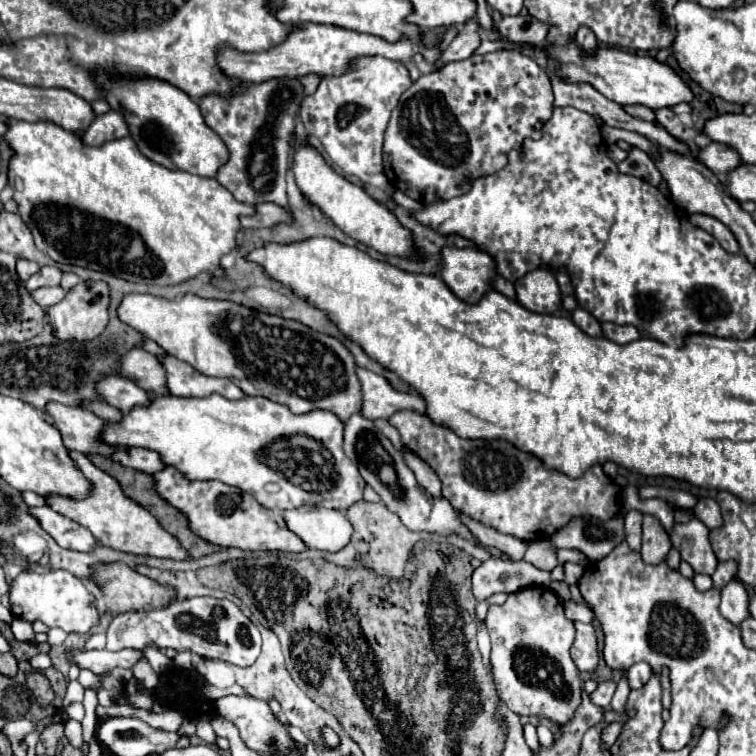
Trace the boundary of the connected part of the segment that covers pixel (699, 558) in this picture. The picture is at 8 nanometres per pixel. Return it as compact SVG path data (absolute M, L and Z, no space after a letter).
M697 518L687 524L675 524L671 532L673 546L681 548L683 542L683 560L691 564L695 574L713 574L717 568L717 558L709 544L709 530Z

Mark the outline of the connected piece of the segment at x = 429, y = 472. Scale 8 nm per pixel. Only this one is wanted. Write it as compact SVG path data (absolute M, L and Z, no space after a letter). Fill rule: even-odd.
M409 448L401 450L405 464L411 468L411 472L415 474L419 486L423 486L431 496L441 498L441 480L439 476L433 472L433 468L429 468L429 464L425 464L425 460L421 460L415 452L411 452Z

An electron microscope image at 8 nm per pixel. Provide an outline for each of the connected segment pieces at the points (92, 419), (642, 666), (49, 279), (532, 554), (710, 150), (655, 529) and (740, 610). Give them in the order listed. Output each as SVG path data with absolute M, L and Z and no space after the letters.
M47 402L45 416L47 416L47 422L51 422L61 432L61 438L67 450L77 450L83 454L101 452L105 456L111 456L115 452L115 448L101 448L101 444L93 444L93 436L97 436L97 428L105 424L105 420L101 420L93 412L81 406Z
M637 662L627 670L627 680L631 688L641 688L653 676L651 668L645 662Z
M43 266L37 274L29 278L29 282L25 282L25 288L27 292L35 292L37 288L43 286L59 286L59 282L61 282L61 270L57 266Z
M539 540L539 542L529 544L523 560L529 562L529 564L533 564L535 568L547 570L547 572L551 572L555 566L559 565L557 556L555 556L555 548L547 540Z
M709 144L701 148L697 160L703 162L713 174L725 174L733 168L733 164L741 162L737 160L737 152L733 152L733 148L725 148L725 144Z
M649 514L643 516L643 546L641 556L647 564L659 564L667 558L667 552L671 548L669 536L663 530L661 522Z
M731 580L723 590L721 590L721 614L727 618L731 624L739 626L743 620L749 618L749 596L739 580Z

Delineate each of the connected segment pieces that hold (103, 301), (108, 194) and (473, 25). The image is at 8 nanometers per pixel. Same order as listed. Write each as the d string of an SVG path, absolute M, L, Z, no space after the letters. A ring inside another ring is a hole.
M81 282L71 292L67 292L67 296L61 302L47 308L47 318L49 318L49 324L53 326L53 334L59 340L87 342L87 340L97 338L105 330L107 320L109 320L107 308L109 308L107 284L105 282Z
M9 118L5 140L7 140L9 148L13 150L13 156L9 158L9 184L15 190L13 200L17 202L19 216L27 224L27 228L31 230L35 246L57 264L75 264L75 266L83 266L83 268L89 268L95 272L107 272L107 274L113 274L113 276L129 280L129 282L157 284L157 286L179 284L179 282L185 282L189 278L199 276L201 272L211 272L215 276L221 276L223 272L219 268L219 260L223 254L229 254L235 248L235 236L241 230L239 216L251 216L253 214L253 206L233 200L231 192L221 188L221 184L215 178L201 178L201 176L189 174L185 170L169 170L169 168L149 160L147 156L143 156L139 152L137 144L133 142L131 136L111 140L111 142L105 142L105 144L93 148L93 146L83 144L83 140L75 132L69 132L69 130L65 130L53 122L45 122L45 120L23 122L23 120Z
M469 20L461 26L461 36L455 36L453 42L447 46L447 50L441 54L441 58L435 62L433 70L443 68L449 62L457 62L457 60L465 60L469 58L477 46L481 44L481 36L477 36L477 20Z

